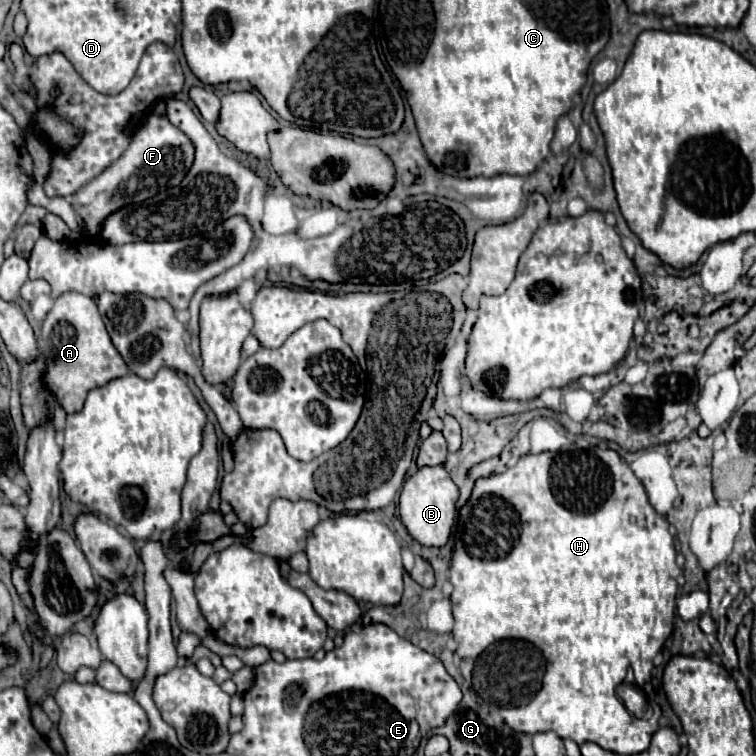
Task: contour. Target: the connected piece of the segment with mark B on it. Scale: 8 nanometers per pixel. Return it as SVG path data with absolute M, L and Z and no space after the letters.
M424 466L412 478L408 478L400 494L400 518L410 536L422 546L444 546L454 522L458 494L460 492L444 466Z

